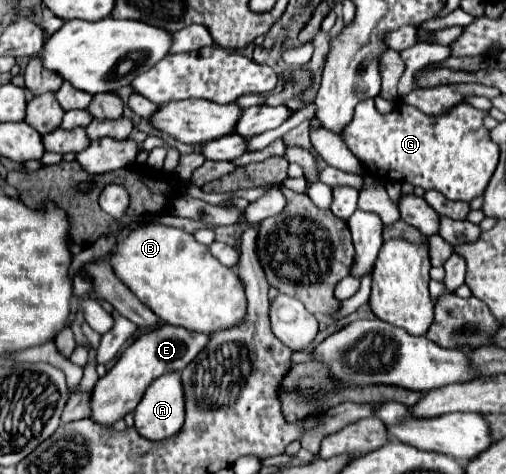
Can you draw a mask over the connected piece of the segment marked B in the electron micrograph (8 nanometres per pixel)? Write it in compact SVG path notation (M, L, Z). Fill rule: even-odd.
M143 223L117 243L109 265L119 281L163 323L201 333L215 333L237 325L245 317L247 303L241 279L233 269L221 267L221 263L209 255L209 249L183 229L163 223Z

